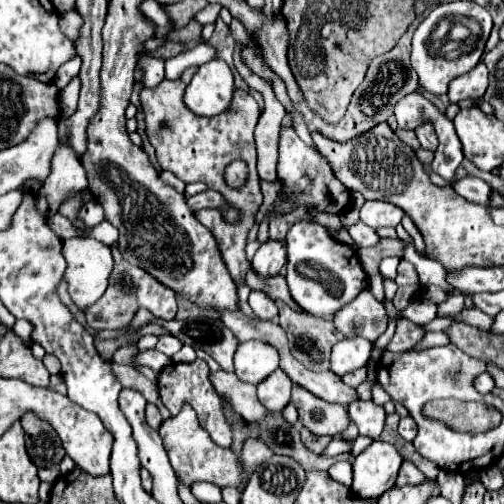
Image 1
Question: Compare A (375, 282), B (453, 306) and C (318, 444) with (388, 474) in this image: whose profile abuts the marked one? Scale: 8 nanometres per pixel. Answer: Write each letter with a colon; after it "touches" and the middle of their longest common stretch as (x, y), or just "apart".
A: apart
B: apart
C: apart

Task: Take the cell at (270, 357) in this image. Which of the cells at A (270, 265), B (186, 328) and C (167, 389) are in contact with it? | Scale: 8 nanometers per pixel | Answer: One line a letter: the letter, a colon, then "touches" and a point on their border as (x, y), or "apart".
A: apart
B: touches (233, 356)
C: apart

